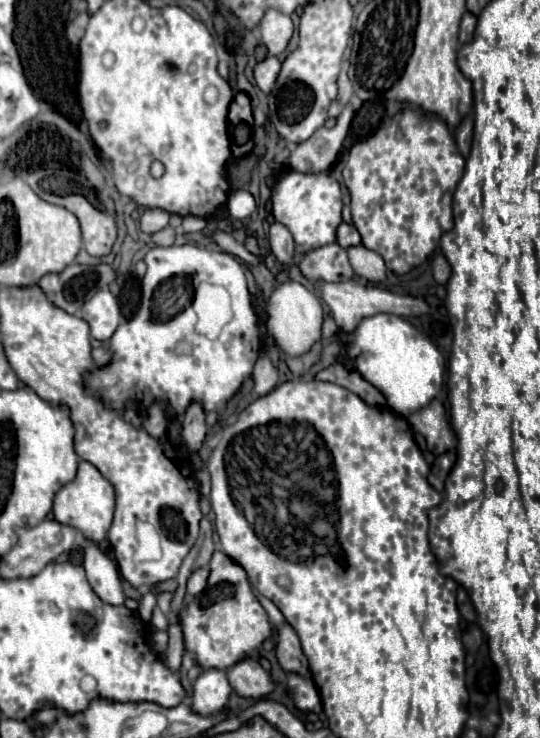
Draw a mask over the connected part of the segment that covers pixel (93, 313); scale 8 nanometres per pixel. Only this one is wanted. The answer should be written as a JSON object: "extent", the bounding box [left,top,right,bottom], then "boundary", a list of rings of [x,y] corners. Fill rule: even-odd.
{"extent":[80,289,120,341],"boundary":[[[104,289],[98,291],[88,303],[84,303],[80,317],[90,325],[90,335],[94,339],[106,341],[120,323],[120,307],[114,295]]]}

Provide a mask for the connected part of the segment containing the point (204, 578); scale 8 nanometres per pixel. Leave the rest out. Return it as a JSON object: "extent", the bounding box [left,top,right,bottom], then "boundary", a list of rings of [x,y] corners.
{"extent":[188,567,210,595],"boundary":[[[206,567],[196,569],[188,579],[188,593],[198,595],[200,591],[204,591],[204,587],[208,583],[208,575],[210,575],[210,569],[206,569]]]}

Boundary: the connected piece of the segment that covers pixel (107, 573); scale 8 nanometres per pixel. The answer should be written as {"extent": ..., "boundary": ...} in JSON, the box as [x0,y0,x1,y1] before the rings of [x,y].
{"extent":[84,543,124,605],"boundary":[[[90,543],[84,549],[84,561],[86,577],[94,589],[94,593],[108,605],[122,605],[124,593],[118,569],[110,557],[106,557],[94,543]]]}

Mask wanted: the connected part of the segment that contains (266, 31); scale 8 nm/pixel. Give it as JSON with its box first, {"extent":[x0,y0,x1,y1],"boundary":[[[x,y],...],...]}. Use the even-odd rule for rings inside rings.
{"extent":[260,11,294,57],"boundary":[[[266,11],[266,17],[260,23],[262,43],[268,47],[268,53],[278,57],[290,43],[294,33],[294,23],[288,15],[280,11]]]}

